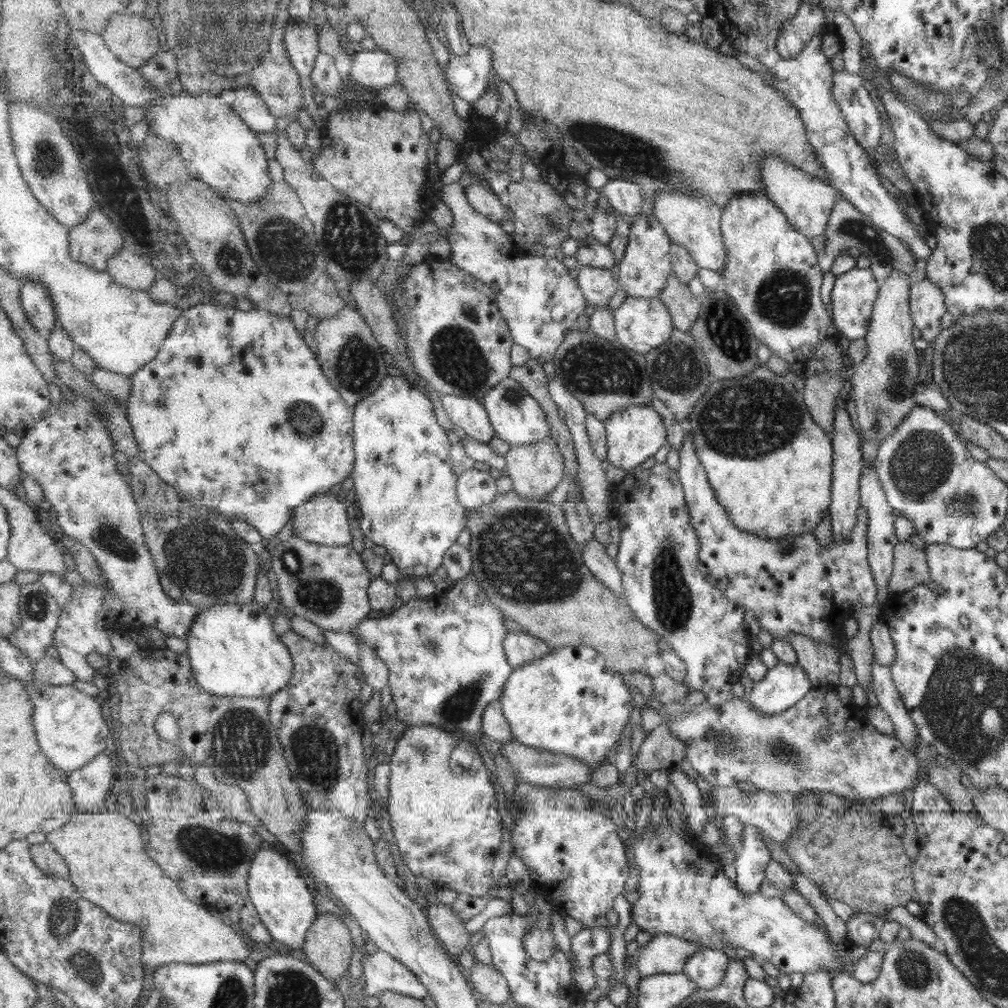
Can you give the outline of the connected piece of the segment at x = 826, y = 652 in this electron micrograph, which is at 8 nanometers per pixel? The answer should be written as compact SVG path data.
M801 633L787 635L787 643L795 652L797 665L805 672L812 689L836 692L839 685L839 656L831 646L815 644Z

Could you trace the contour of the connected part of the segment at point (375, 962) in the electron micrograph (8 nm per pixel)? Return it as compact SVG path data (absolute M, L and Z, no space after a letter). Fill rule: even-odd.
M379 949L363 959L362 972L361 984L367 995L379 998L387 991L397 991L419 1000L430 996L428 988L412 970L383 950Z

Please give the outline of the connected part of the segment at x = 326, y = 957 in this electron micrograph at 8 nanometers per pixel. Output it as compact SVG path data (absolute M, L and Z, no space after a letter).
M319 913L302 951L321 974L337 982L348 974L355 949L347 924L334 913Z

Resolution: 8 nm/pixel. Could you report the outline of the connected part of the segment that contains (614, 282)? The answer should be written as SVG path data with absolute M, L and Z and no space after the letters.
M578 266L577 281L586 300L595 308L605 308L621 288L618 279L607 268Z

